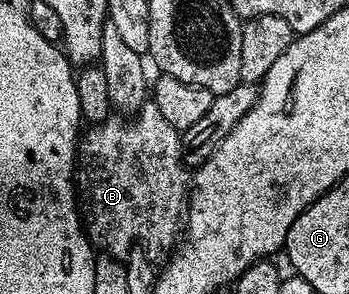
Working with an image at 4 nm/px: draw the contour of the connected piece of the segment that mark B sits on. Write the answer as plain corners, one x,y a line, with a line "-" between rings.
151,101
144,103
131,117
125,117
123,114
116,113
109,118
103,119
100,123
91,124
87,129
89,131
86,132
87,130
85,130
78,139
76,165
74,168
74,186
78,200
78,214
82,220
82,226
87,234
89,244
96,249
101,247
104,250
101,252
107,253
112,257
124,257
137,245
152,253
153,251
171,252
178,236
181,234
182,216
185,214
186,200
190,195
190,171
184,162
181,132
176,131
174,125
170,125
170,121
166,121
166,117
162,117
162,113
158,113
158,105

